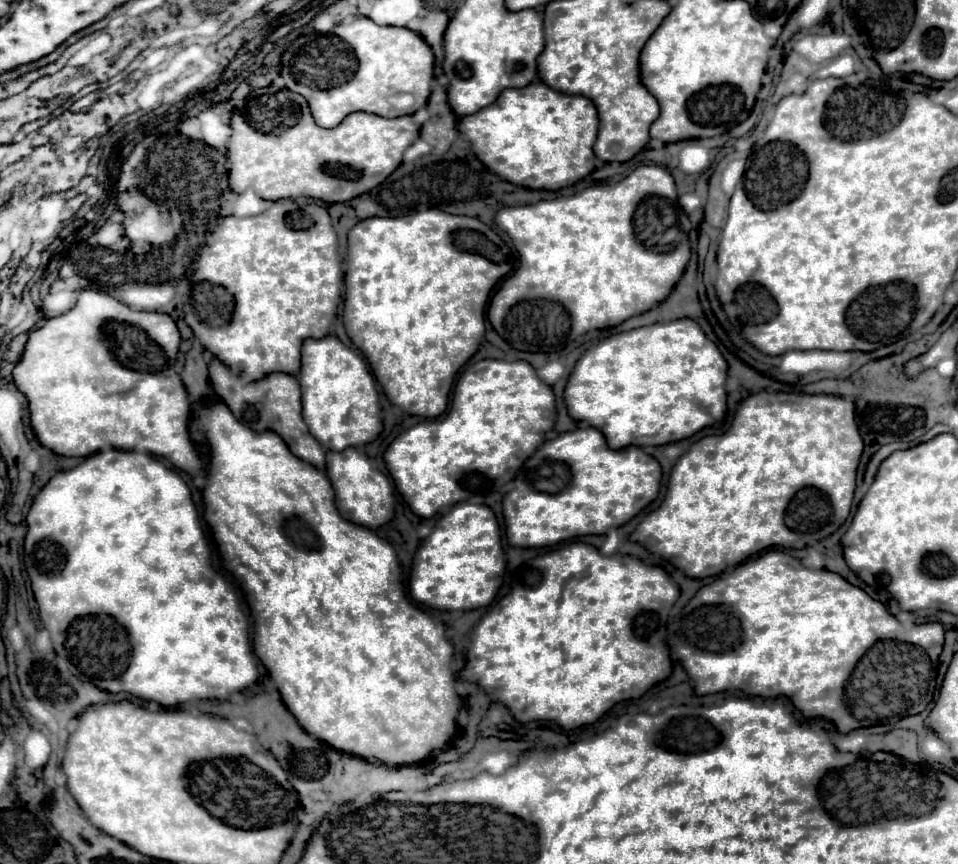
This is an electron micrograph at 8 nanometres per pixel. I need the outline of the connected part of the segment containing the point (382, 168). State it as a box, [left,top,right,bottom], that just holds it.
[227,88,419,202]

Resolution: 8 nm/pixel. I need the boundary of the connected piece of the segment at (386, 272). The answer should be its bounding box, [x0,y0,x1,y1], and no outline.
[343,208,511,418]

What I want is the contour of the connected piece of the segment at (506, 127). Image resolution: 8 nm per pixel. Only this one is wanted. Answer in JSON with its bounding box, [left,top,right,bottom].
[457,82,599,190]

